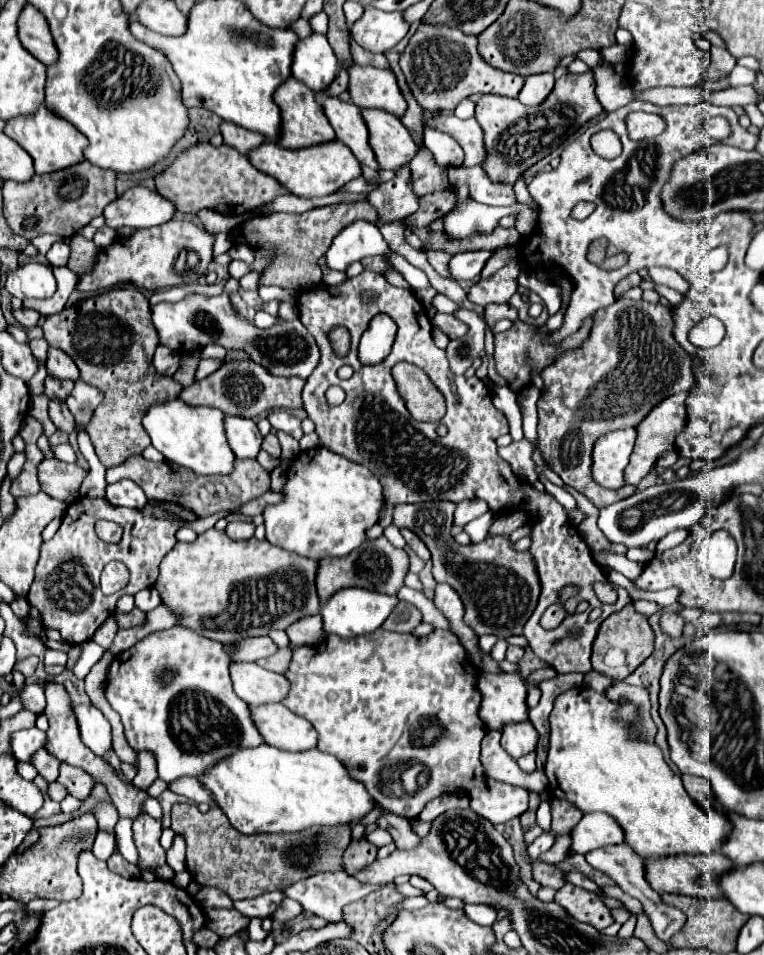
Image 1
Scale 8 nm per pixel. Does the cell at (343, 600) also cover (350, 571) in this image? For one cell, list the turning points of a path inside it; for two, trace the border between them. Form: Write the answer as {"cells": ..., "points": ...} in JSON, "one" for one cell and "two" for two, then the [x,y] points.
{"cells":"two","points":[[321,604],[327,603],[331,596],[334,596],[339,590],[344,590],[348,587],[361,587],[365,590],[383,593],[384,595],[396,596]]}

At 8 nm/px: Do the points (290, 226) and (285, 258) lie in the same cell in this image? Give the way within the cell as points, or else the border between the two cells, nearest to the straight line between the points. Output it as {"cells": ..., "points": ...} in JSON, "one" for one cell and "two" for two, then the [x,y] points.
{"cells":"one","points":[[293,242]]}

